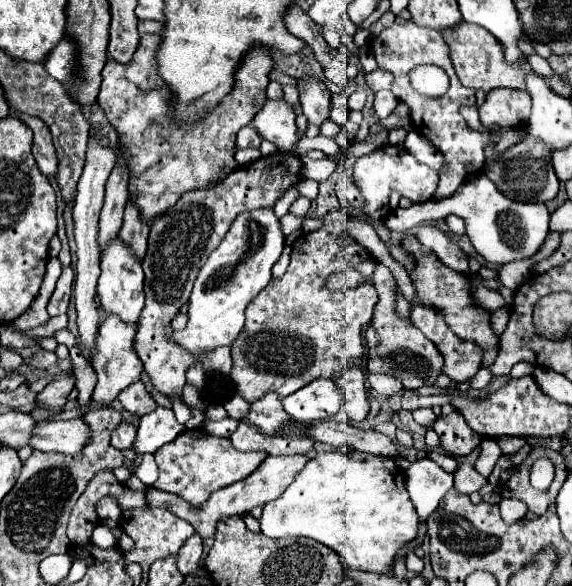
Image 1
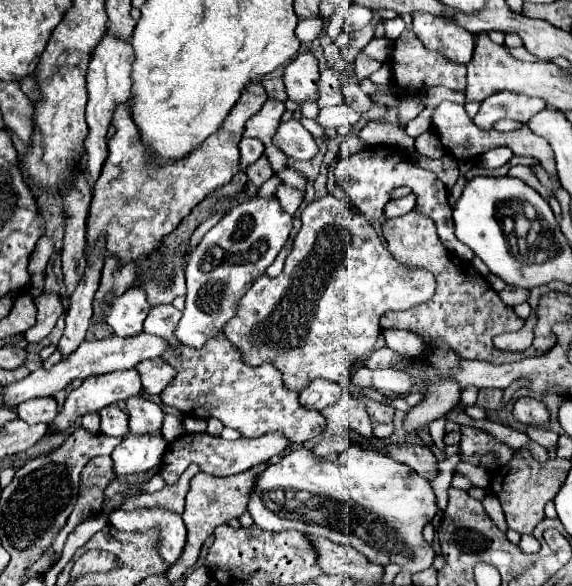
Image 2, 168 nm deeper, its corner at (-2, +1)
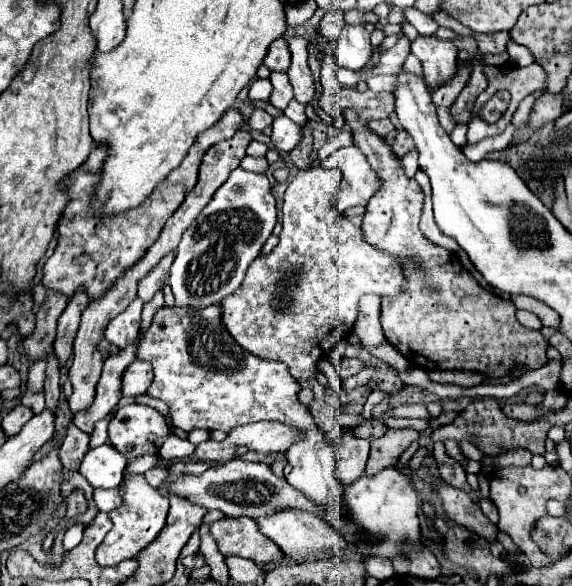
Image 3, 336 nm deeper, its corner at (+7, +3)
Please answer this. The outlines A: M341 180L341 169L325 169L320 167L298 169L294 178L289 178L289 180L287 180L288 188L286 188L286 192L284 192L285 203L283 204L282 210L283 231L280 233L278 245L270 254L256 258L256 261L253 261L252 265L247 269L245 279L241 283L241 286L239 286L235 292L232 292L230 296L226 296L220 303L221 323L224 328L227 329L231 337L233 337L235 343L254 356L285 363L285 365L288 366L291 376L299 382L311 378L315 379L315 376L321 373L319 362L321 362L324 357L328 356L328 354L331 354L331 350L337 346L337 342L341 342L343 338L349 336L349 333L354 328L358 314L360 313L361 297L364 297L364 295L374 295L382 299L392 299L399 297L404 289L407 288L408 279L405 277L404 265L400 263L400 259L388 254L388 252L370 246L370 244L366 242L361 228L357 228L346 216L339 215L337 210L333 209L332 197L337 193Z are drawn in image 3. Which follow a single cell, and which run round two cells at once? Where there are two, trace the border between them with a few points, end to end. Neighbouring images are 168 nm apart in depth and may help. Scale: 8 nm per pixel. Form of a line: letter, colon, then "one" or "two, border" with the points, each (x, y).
A: one

